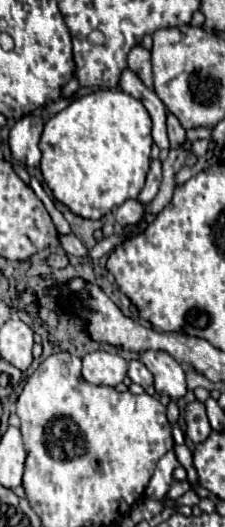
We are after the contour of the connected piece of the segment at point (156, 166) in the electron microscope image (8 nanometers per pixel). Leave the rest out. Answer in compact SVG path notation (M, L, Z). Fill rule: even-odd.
M153 159L151 161L151 169L149 169L149 175L147 175L147 183L143 187L143 191L139 193L139 201L143 205L147 205L159 191L159 185L161 185L161 161L159 159Z

